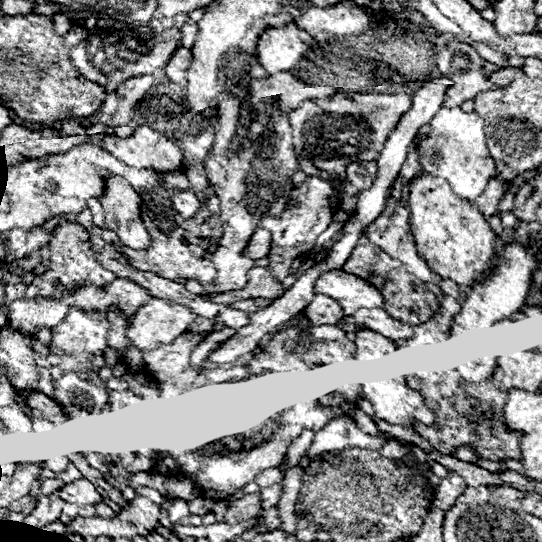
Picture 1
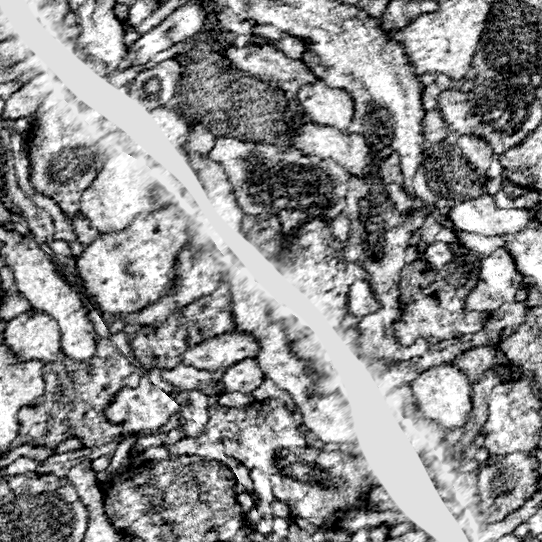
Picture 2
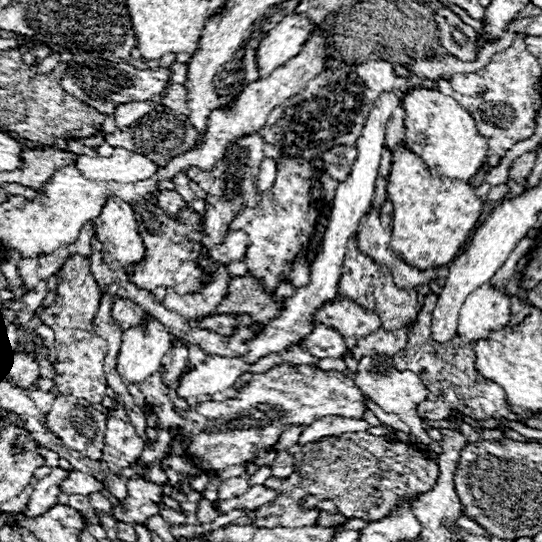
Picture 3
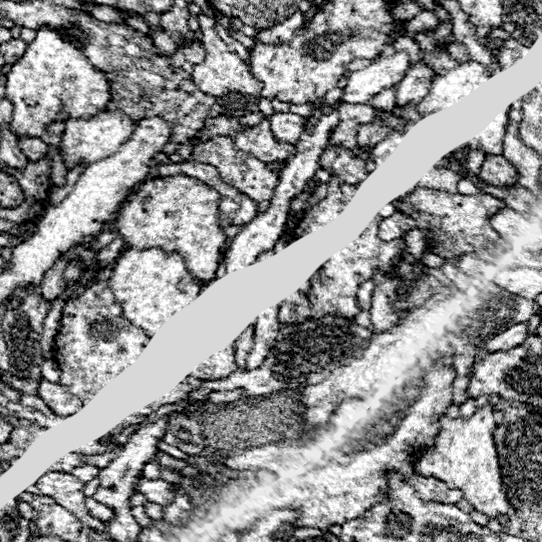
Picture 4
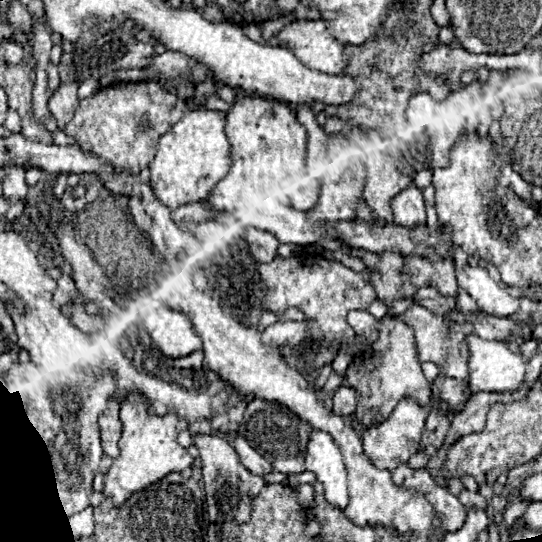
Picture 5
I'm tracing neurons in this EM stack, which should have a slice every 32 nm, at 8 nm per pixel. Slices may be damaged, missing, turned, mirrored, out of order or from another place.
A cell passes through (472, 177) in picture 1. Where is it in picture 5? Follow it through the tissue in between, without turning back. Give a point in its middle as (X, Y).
(194, 154)

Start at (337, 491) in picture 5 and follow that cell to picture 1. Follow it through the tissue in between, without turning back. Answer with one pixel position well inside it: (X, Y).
(148, 148)

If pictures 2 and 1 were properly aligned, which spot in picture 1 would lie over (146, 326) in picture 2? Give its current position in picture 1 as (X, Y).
(423, 284)

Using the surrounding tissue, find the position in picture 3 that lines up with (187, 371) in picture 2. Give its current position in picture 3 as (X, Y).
(373, 337)

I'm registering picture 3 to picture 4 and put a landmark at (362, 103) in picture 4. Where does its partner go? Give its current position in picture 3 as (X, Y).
(220, 355)

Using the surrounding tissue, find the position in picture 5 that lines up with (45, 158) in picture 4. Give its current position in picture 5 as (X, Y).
(283, 10)

